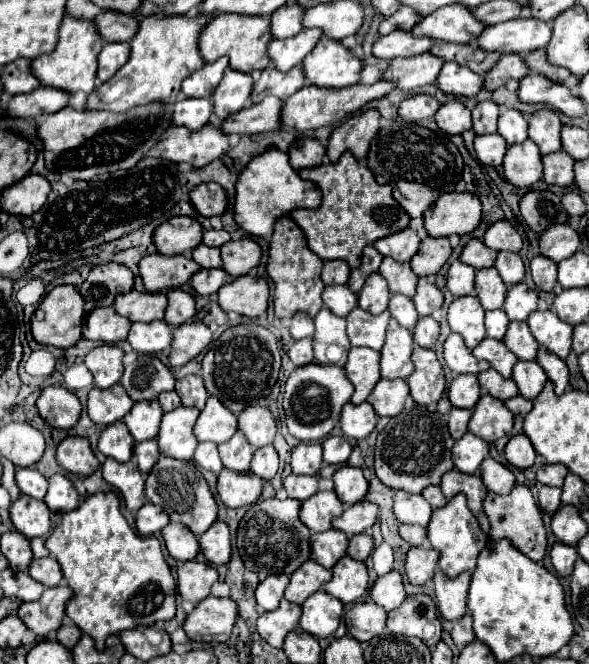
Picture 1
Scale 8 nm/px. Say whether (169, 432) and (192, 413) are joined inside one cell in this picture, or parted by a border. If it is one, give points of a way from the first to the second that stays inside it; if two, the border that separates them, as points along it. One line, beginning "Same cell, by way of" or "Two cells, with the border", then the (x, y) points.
Same cell, by way of (167, 427)

